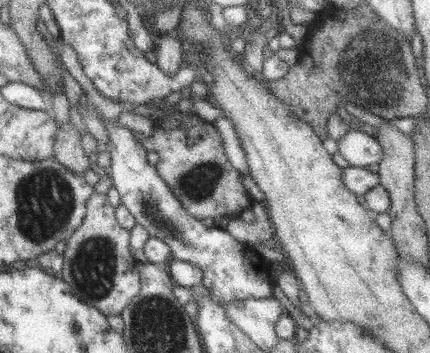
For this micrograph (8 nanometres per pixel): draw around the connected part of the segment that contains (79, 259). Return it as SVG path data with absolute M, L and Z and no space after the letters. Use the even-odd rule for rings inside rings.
M94 192L88 200L86 215L81 226L66 240L63 252L63 268L59 276L72 288L72 293L89 305L100 310L105 317L121 315L132 298L141 290L140 262L129 251L130 231L123 228L116 219L116 208L109 203L106 194Z

